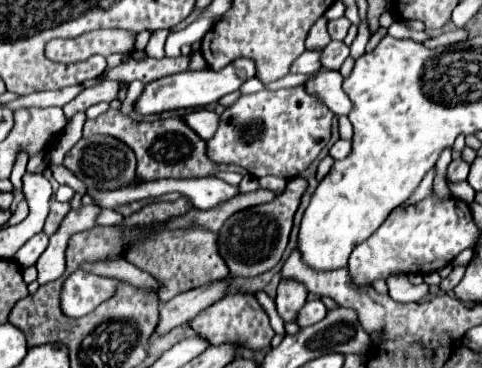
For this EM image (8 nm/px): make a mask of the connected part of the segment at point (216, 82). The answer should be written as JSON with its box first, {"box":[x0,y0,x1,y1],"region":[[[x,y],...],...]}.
{"box":[134,58,256,114],"region":[[[238,58],[218,72],[214,72],[214,70],[202,70],[202,72],[186,70],[186,72],[180,72],[180,74],[164,76],[164,78],[158,78],[158,80],[144,86],[142,94],[134,102],[134,110],[138,114],[160,114],[160,112],[166,112],[166,110],[176,110],[176,108],[208,106],[212,102],[218,102],[224,94],[236,92],[242,86],[242,82],[248,80],[248,78],[254,78],[254,74],[256,74],[254,62],[248,60],[248,58]]]}

